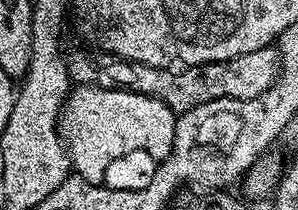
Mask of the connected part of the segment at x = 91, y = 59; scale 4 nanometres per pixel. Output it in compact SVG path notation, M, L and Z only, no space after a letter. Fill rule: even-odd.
M265 46L261 50L255 52L247 52L243 56L235 56L231 60L219 60L218 62L204 62L198 66L185 66L184 68L166 68L164 66L148 66L147 64L139 64L138 62L131 63L125 58L117 58L113 54L107 54L104 52L92 52L88 54L87 51L81 50L78 54L68 55L67 65L71 71L72 77L81 84L99 84L103 88L108 90L130 90L131 92L139 92L140 94L146 94L152 98L158 98L163 100L168 106L171 107L174 112L180 112L183 110L191 110L199 104L207 104L211 100L223 100L224 98L234 98L235 100L251 100L255 96L259 96L263 92L267 92L273 87L274 82L278 81L279 78L279 54L273 46Z

